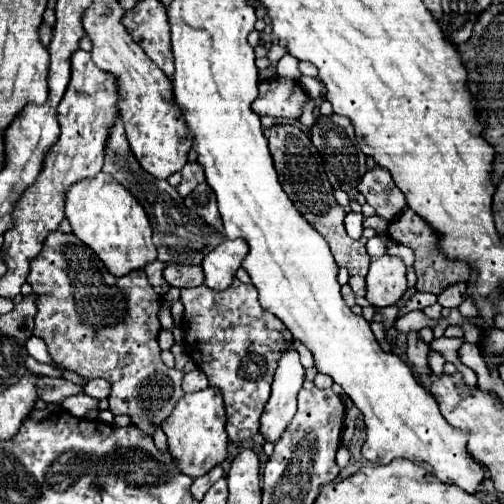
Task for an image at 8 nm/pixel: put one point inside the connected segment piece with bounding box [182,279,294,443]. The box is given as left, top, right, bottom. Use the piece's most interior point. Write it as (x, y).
(238, 343)

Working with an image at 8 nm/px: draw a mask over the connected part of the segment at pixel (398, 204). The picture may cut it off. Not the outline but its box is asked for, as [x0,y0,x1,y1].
[356,167,406,221]

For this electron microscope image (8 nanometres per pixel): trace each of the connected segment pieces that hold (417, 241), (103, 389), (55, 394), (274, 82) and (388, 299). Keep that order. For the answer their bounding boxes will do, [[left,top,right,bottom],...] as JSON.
[[388,209,470,295],[84,379,110,399],[38,377,82,403],[252,77,308,119],[366,255,406,309]]

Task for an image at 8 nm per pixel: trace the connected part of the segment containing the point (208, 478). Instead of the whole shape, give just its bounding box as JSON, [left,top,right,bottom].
[192,465,224,501]

